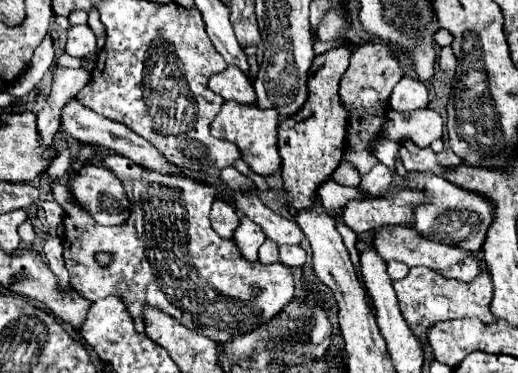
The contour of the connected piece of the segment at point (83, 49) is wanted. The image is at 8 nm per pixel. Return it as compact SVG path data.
M73 26L69 28L65 52L75 58L95 58L97 54L97 38L89 26Z

